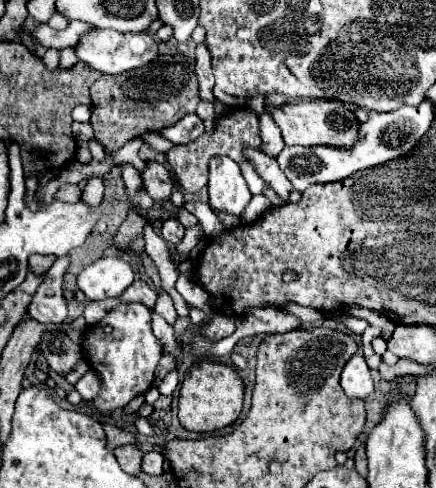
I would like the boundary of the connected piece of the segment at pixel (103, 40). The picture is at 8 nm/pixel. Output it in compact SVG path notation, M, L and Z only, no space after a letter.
M98 27L80 35L74 49L82 63L108 75L118 75L118 73L136 69L144 63L150 63L158 55L158 45L150 33L120 33L114 29L98 29Z

